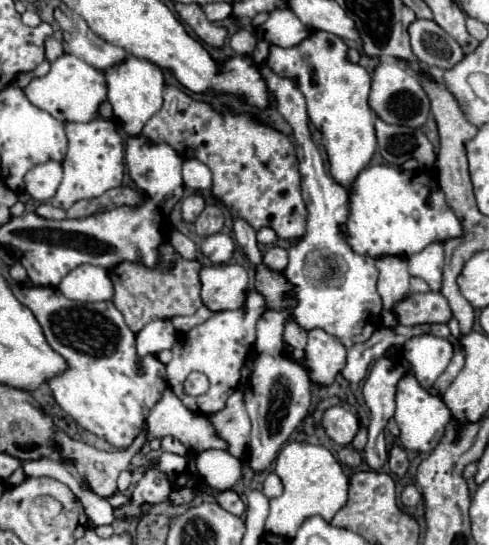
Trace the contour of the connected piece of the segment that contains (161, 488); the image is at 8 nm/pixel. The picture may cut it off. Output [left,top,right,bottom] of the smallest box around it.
[116,469,172,517]

